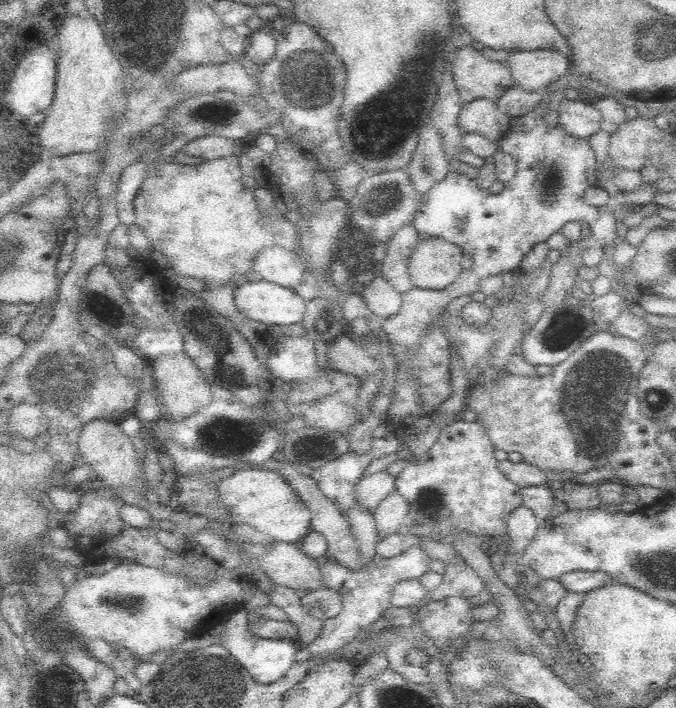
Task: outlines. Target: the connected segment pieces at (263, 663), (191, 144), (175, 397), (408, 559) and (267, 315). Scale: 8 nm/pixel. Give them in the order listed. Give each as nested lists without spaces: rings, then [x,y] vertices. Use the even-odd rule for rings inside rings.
[[[240,607],[232,614],[225,617],[224,628],[218,635],[216,642],[223,646],[232,654],[258,684],[270,684],[282,678],[286,671],[297,661],[295,655],[299,649],[294,640],[284,641],[259,638],[250,633],[251,624],[247,620],[249,608]]]
[[[202,136],[196,140],[188,141],[182,150],[188,157],[200,157],[204,160],[213,160],[228,156],[237,156],[244,150],[245,144],[225,138],[224,136]]]
[[[185,350],[157,356],[150,363],[153,366],[152,378],[157,386],[160,401],[164,405],[165,417],[177,420],[190,416],[211,401],[212,392],[209,380]]]
[[[412,545],[404,552],[392,558],[384,559],[382,566],[374,563],[374,560],[370,560],[358,571],[350,571],[343,564],[330,558],[320,561],[322,585],[340,592],[343,606],[338,616],[325,620],[320,636],[306,647],[308,651],[312,656],[335,650],[340,652],[342,648],[357,638],[357,634],[363,628],[374,624],[388,608],[391,608],[392,594],[398,584],[421,578],[429,570],[428,566],[433,559],[434,557],[428,555],[424,548]]]
[[[257,278],[254,281],[242,280],[234,291],[234,304],[242,316],[249,318],[256,324],[294,324],[303,319],[305,300],[292,288],[286,288],[276,283]]]

